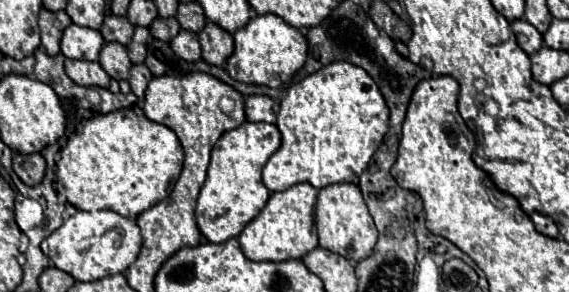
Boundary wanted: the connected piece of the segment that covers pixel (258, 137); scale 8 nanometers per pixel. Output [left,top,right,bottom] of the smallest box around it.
[195,122,281,244]

